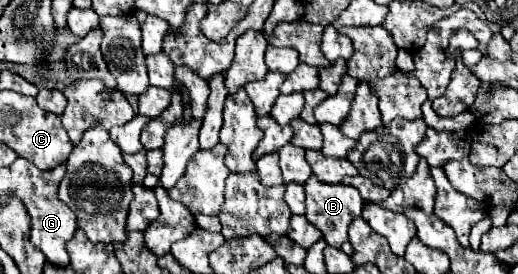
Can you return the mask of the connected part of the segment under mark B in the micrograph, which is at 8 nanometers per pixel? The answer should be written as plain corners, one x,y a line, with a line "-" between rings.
311,176
305,182
305,194
307,194
305,218
323,232
323,238
325,238
325,242
329,246
341,248
341,244
349,240
349,226
351,226
351,222
361,216
361,208
365,204
363,198
359,196
359,192
353,186
325,184
325,182
319,182
315,176

